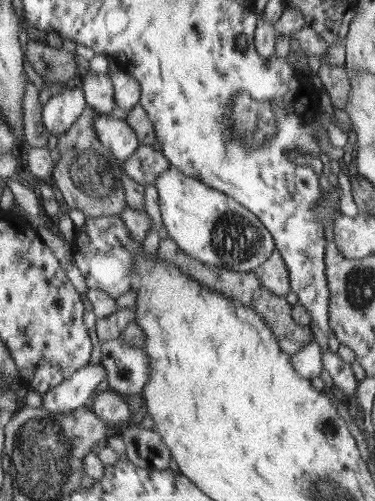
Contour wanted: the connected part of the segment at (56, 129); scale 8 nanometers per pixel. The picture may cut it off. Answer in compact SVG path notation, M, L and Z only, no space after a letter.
M81 88L65 90L55 95L42 106L41 120L49 134L60 135L71 129L81 113L88 108L87 99Z

